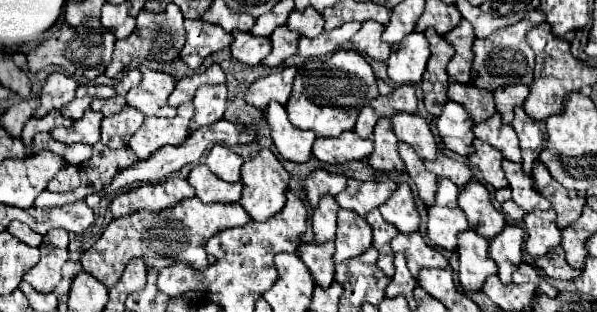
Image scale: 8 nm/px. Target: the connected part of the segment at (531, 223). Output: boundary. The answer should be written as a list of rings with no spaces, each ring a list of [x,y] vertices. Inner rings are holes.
[[[554,209],[526,213],[524,227],[526,227],[526,251],[532,257],[544,255],[552,247],[560,245],[560,229],[556,227]]]

